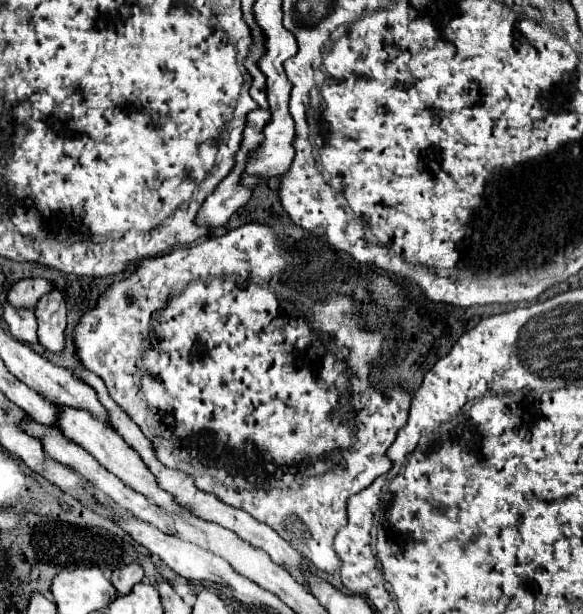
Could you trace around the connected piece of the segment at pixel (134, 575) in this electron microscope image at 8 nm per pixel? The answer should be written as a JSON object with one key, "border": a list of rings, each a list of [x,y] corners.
{"border":[[[129,563],[121,569],[115,569],[111,575],[111,583],[117,587],[119,593],[129,593],[135,583],[143,579],[143,567],[137,563]]]}

